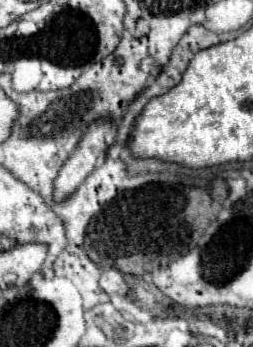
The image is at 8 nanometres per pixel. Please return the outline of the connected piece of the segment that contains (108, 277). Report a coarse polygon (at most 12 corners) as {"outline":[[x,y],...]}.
{"outline":[[103,269],[99,285],[107,295],[129,289],[117,269]]}

